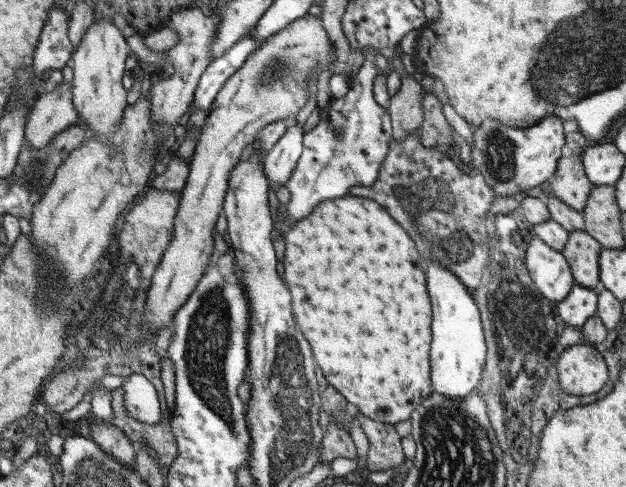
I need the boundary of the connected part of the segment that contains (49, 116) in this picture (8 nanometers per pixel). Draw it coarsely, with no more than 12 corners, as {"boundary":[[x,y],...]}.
{"boundary":[[72,84],[41,93],[24,140],[43,148],[78,122]]}

